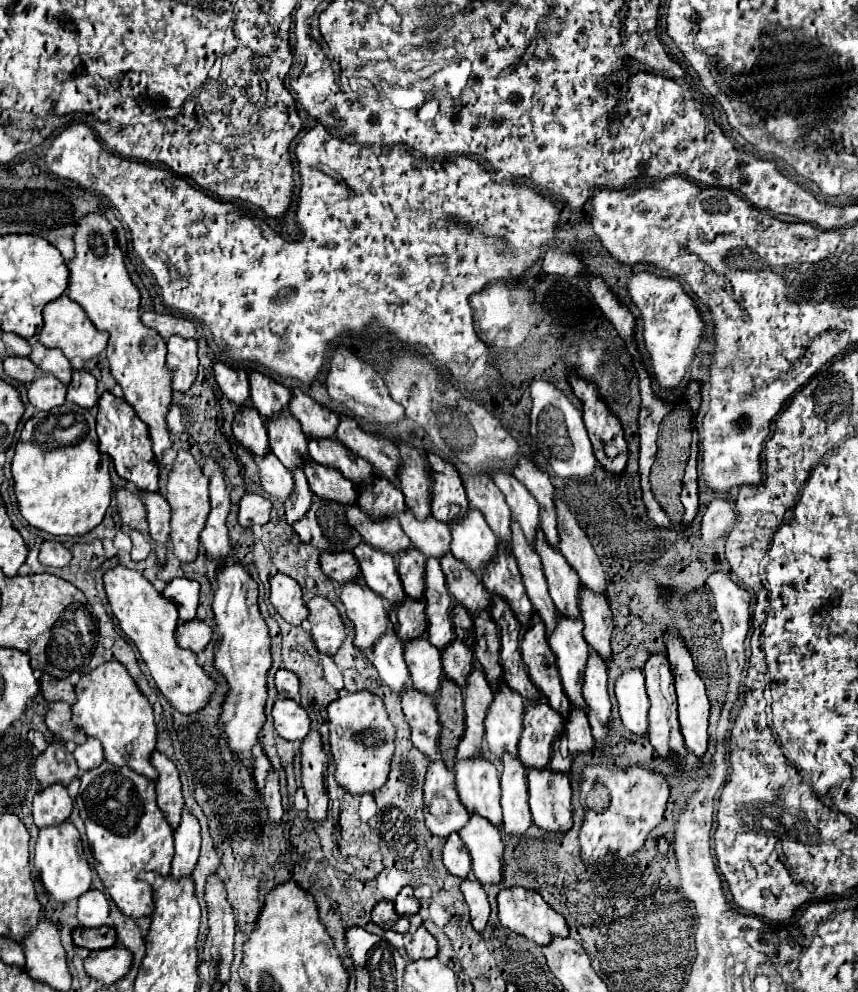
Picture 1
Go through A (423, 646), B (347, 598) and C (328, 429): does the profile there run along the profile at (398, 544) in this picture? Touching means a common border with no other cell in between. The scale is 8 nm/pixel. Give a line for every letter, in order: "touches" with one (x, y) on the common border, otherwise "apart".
A: apart
B: apart
C: apart

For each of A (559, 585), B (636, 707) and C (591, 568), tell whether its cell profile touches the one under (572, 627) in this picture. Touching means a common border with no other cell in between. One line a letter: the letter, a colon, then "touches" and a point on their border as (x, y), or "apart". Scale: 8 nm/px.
A: touches (567, 615)
B: apart
C: apart

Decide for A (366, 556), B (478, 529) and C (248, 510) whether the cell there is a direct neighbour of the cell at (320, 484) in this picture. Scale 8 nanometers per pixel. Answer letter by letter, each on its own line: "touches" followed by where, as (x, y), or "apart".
A: apart
B: apart
C: apart

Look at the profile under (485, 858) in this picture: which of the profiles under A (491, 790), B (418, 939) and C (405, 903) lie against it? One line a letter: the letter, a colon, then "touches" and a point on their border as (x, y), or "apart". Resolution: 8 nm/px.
A: touches (486, 817)
B: apart
C: apart

